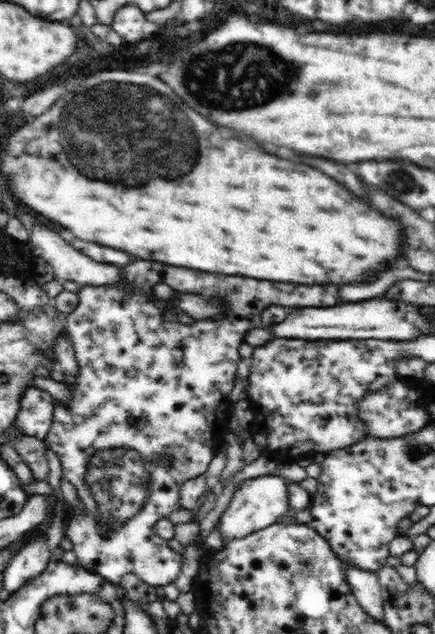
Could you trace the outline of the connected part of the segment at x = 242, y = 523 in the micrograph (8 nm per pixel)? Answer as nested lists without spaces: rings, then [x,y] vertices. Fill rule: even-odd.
[[[268,474],[245,480],[239,485],[229,506],[218,520],[221,539],[241,539],[253,531],[269,527],[273,522],[291,515],[288,483],[286,478]]]

